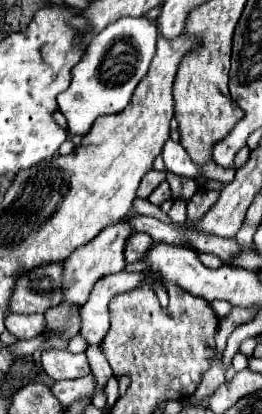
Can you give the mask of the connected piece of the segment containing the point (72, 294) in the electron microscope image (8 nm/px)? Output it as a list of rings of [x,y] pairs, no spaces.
[[[128,216],[118,220],[118,224],[112,224],[110,228],[104,228],[94,240],[90,240],[90,244],[84,244],[82,248],[78,248],[66,262],[64,262],[64,300],[66,302],[74,302],[74,304],[86,304],[92,286],[106,274],[114,274],[114,272],[122,272],[126,266],[124,260],[124,248],[126,248],[126,240],[136,234],[134,226],[128,222]]]

